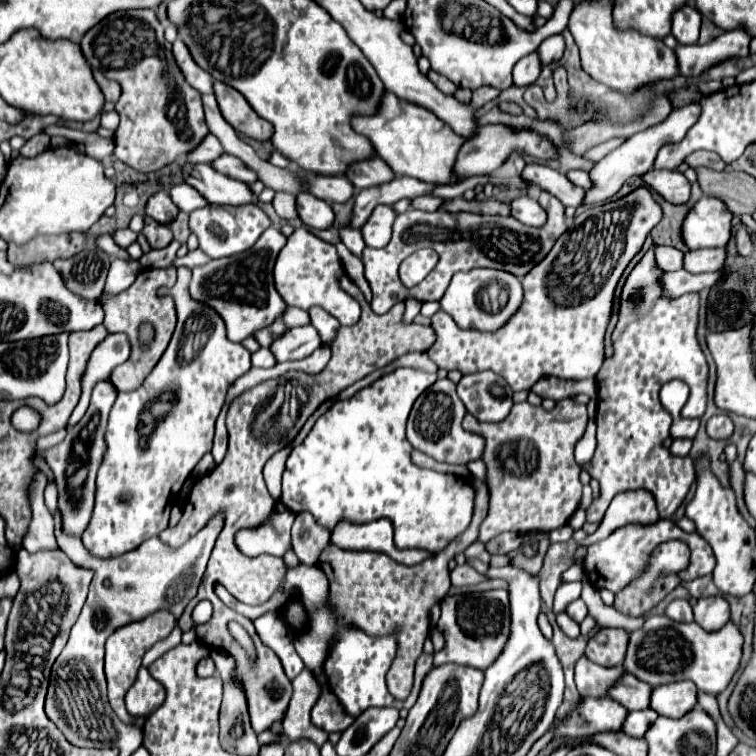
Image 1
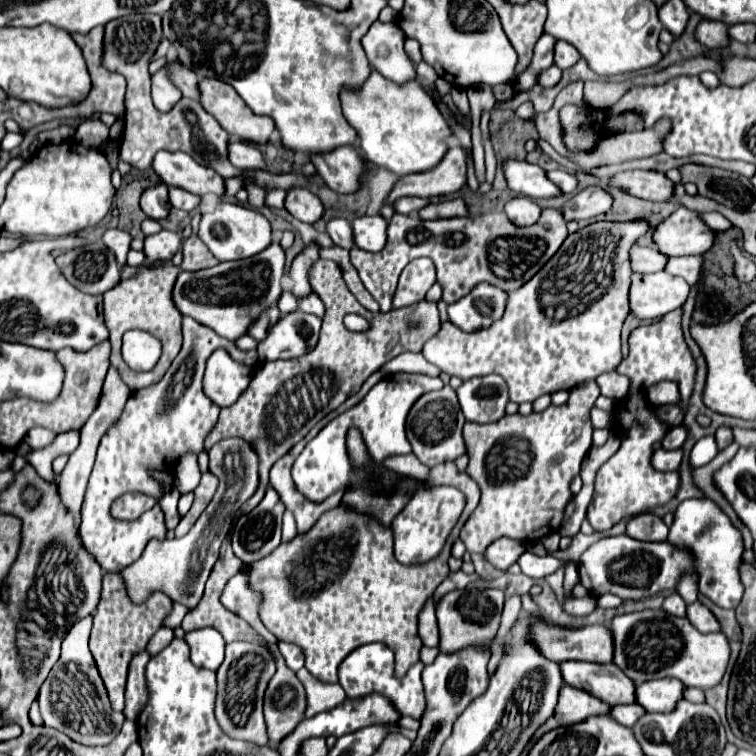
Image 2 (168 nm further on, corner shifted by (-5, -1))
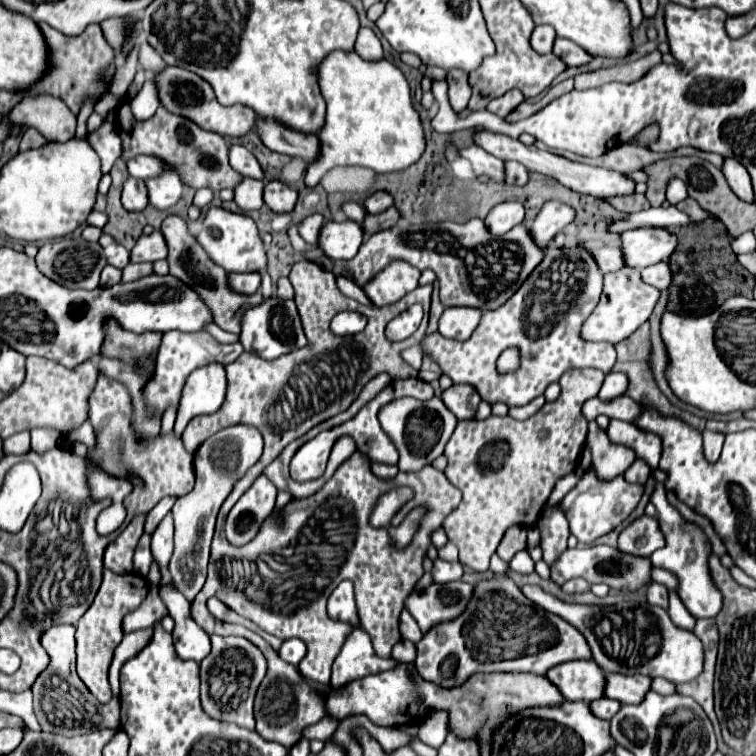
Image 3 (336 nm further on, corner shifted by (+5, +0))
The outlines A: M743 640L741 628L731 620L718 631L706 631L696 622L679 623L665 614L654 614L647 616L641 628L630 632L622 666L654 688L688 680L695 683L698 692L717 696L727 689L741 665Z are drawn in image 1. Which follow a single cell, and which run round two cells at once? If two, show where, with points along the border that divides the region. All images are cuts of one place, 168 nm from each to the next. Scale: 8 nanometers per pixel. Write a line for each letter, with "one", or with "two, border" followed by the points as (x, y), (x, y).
A: one

